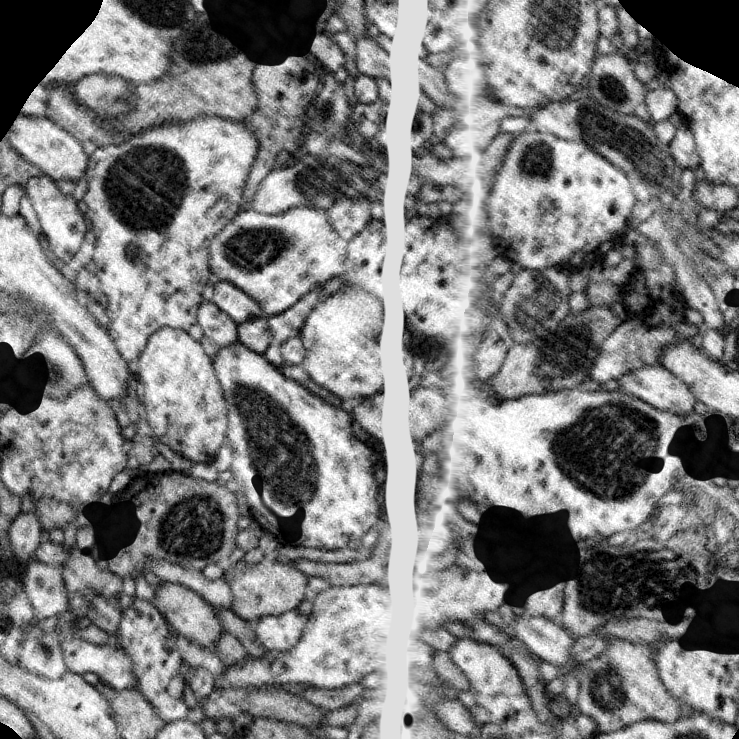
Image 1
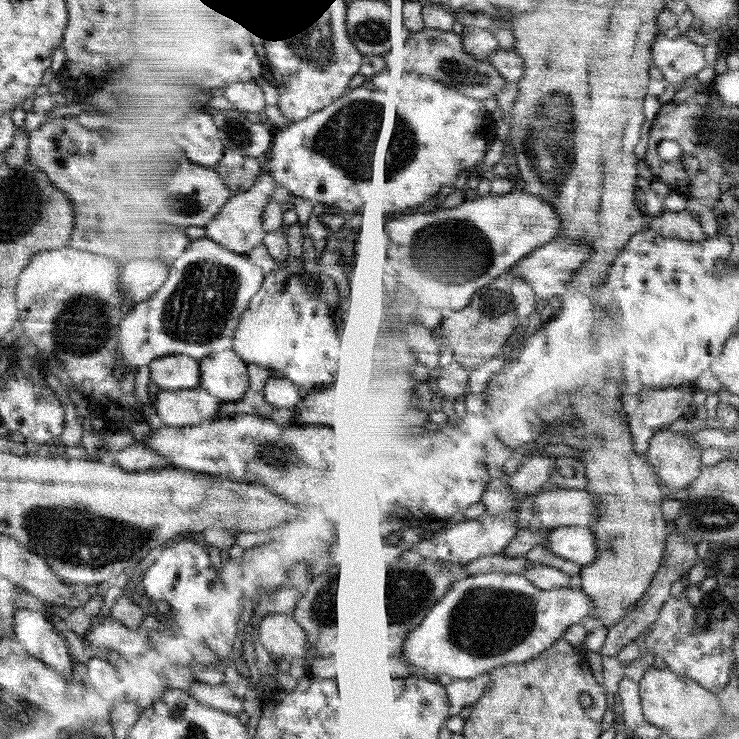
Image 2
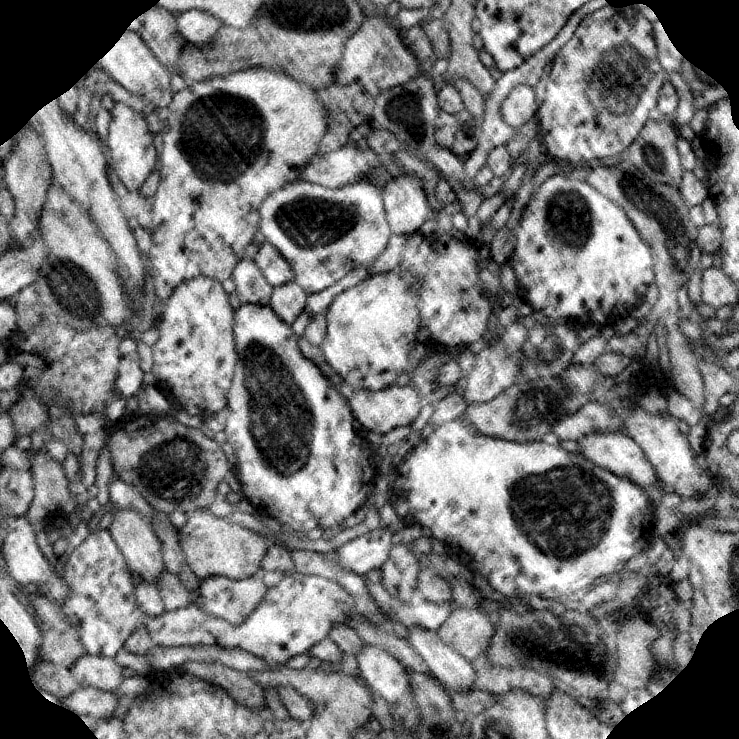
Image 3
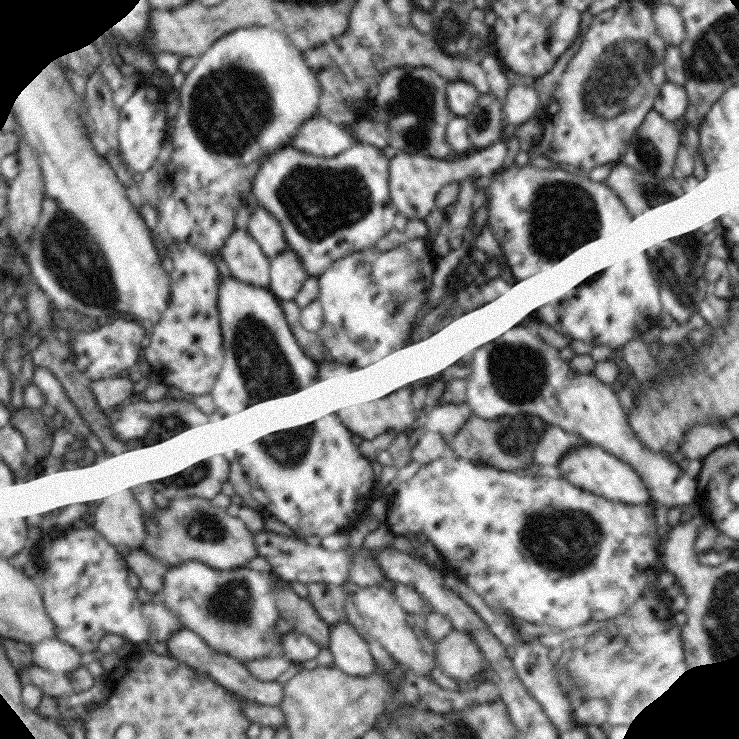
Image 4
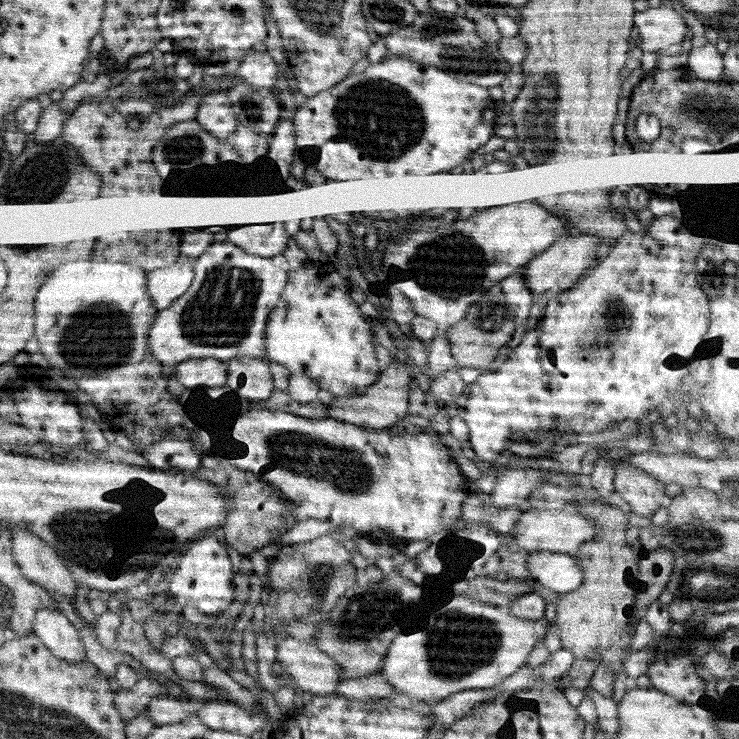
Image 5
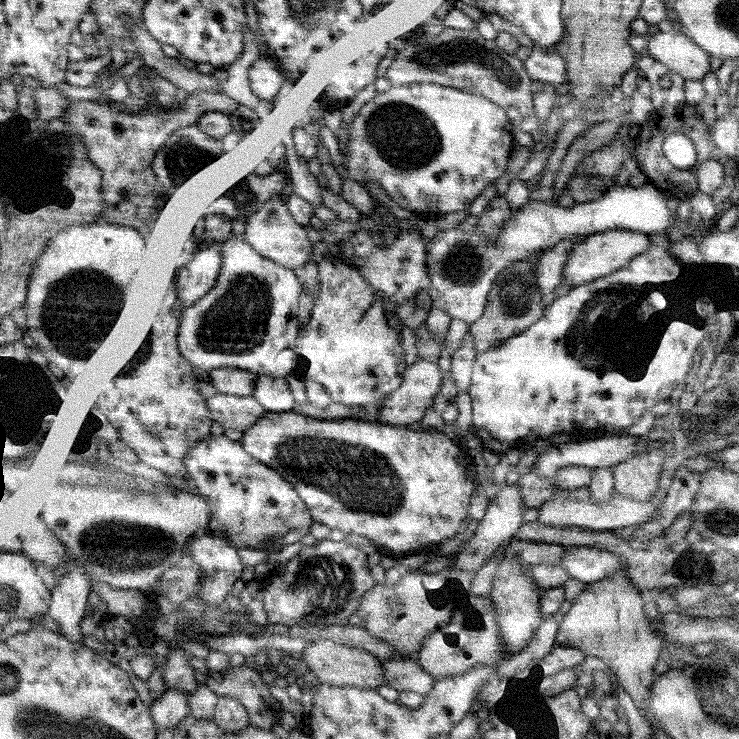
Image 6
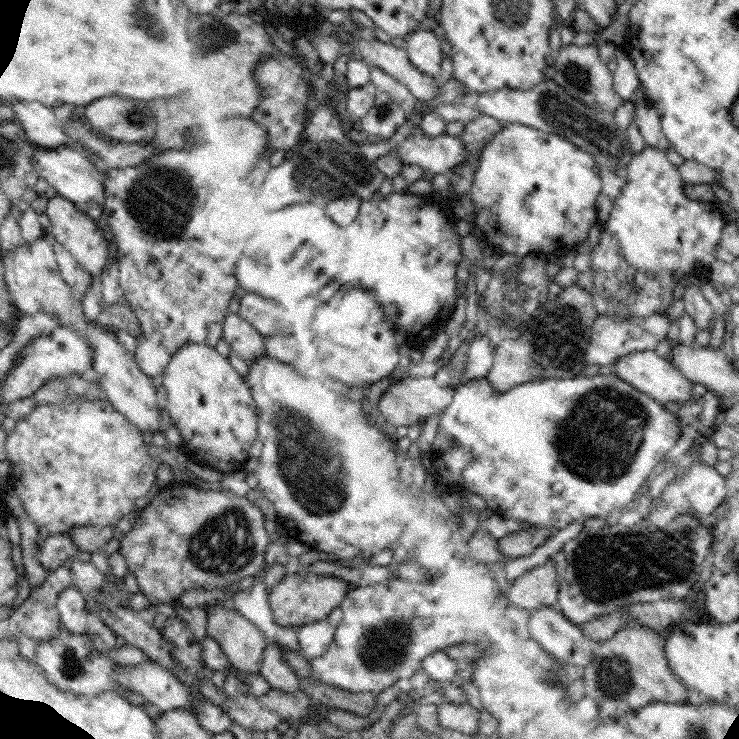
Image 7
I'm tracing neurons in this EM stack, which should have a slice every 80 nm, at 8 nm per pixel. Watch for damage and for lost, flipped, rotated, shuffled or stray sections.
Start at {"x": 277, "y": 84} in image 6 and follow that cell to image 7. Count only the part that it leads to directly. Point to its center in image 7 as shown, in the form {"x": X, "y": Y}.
{"x": 423, "y": 48}

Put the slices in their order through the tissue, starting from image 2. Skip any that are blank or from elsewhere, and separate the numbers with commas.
2, 5, 4, 6, 3, 1, 7

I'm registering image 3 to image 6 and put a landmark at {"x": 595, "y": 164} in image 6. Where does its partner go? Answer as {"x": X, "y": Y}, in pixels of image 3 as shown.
{"x": 672, "y": 386}

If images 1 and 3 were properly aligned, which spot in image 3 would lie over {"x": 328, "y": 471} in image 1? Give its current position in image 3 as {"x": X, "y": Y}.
{"x": 321, "y": 455}

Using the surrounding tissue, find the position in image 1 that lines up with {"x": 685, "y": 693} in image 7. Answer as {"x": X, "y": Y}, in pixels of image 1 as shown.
{"x": 684, "y": 714}

